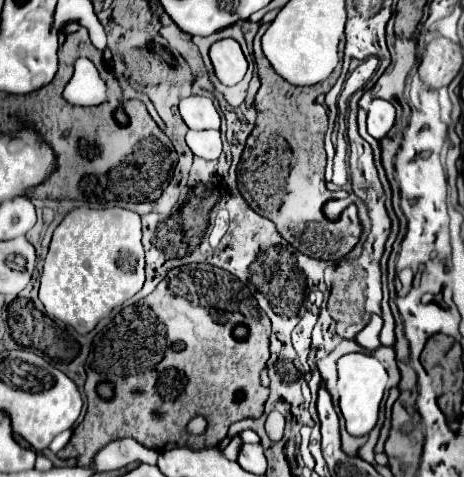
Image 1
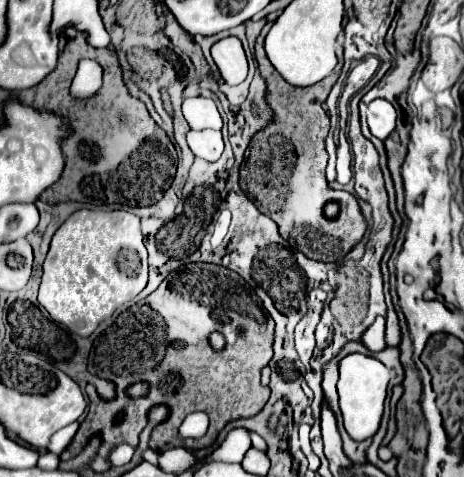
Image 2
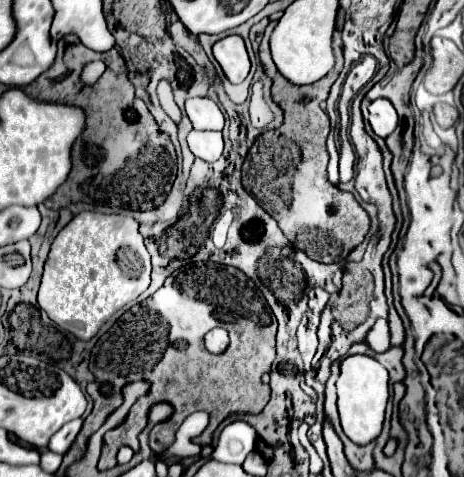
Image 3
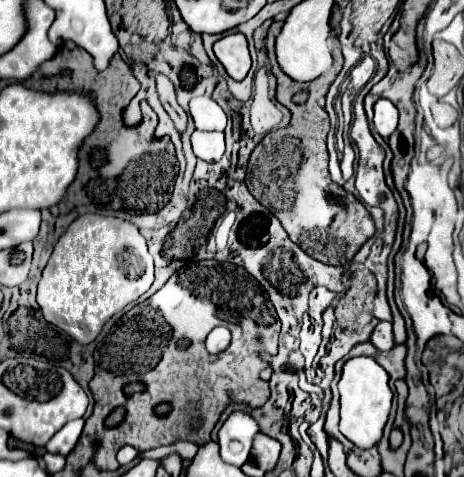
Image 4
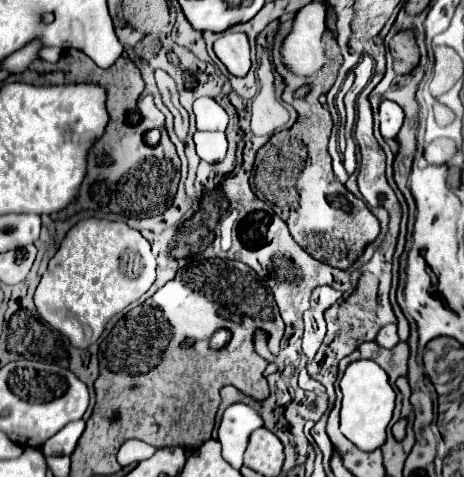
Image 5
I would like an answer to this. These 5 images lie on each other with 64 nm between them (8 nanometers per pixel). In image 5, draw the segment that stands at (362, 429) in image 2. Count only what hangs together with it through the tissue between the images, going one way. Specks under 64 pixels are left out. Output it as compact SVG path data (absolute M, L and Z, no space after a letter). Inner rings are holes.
M354 360L348 364L342 380L342 410L340 410L340 432L364 452L380 448L386 440L386 426L392 418L396 394L388 384L388 374L374 360Z

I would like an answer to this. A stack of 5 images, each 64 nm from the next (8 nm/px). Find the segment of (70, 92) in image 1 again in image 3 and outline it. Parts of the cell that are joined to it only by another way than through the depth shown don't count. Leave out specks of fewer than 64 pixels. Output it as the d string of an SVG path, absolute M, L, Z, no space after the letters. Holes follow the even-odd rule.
M90 62L90 64L86 64L84 70L82 70L82 74L80 74L80 82L88 84L88 86L94 86L96 80L102 76L104 68L106 66L102 62Z

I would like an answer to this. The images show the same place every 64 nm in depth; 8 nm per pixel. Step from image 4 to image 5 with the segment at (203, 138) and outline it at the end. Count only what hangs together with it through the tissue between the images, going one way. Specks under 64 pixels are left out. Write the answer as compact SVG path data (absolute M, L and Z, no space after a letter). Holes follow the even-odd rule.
M196 132L194 134L194 144L196 144L196 154L204 162L220 162L226 156L226 134L224 132Z

